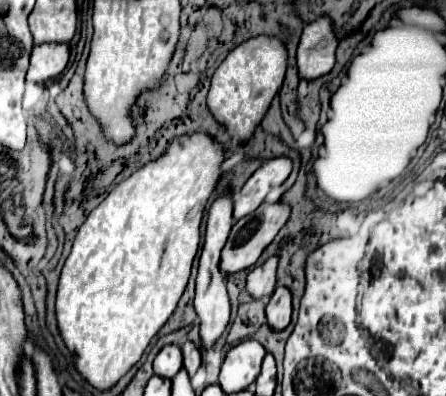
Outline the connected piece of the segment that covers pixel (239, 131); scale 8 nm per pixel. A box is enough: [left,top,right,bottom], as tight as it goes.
[209,36,287,142]

